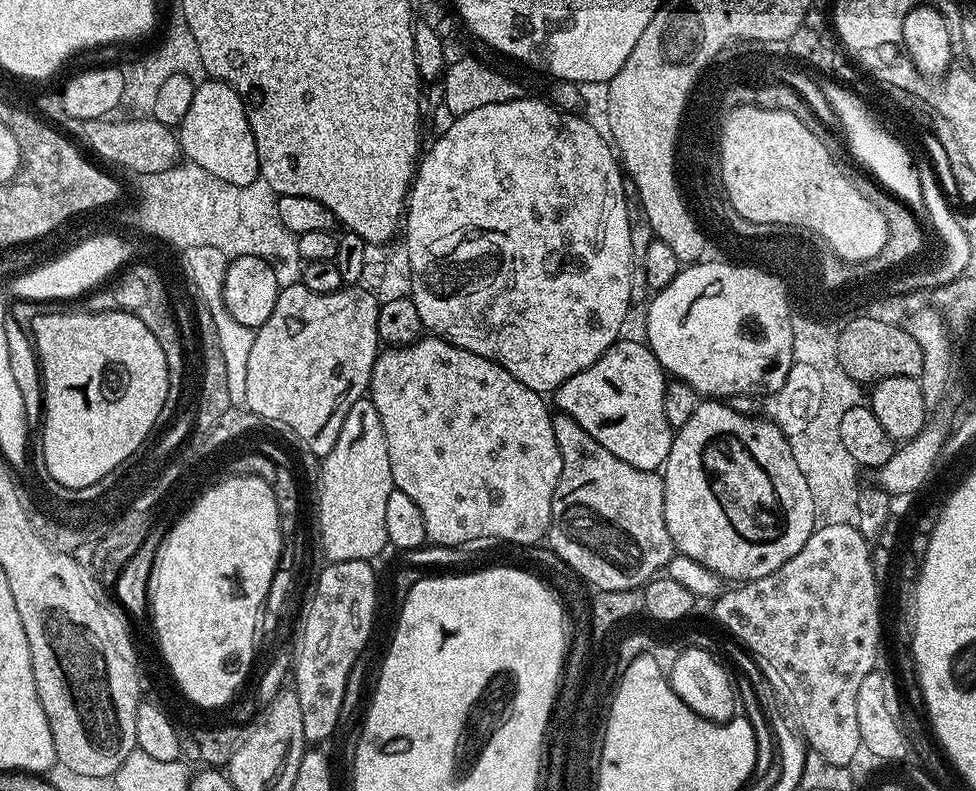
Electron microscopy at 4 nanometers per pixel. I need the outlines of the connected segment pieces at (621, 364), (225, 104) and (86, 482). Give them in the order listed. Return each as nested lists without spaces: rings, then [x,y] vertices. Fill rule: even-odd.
[[[619,339],[600,355],[598,362],[574,374],[574,378],[566,378],[566,382],[556,388],[555,407],[574,418],[574,422],[578,422],[578,426],[582,426],[582,430],[586,430],[594,442],[606,446],[614,458],[622,458],[622,462],[630,462],[630,466],[638,470],[654,472],[663,469],[674,435],[674,429],[668,425],[666,414],[662,411],[665,383],[666,373],[647,343]]]
[[[204,78],[197,83],[190,110],[186,110],[186,118],[178,125],[178,143],[181,153],[191,163],[210,170],[210,174],[222,178],[222,182],[246,186],[260,179],[258,150],[248,125],[248,112],[242,98],[226,82]]]
[[[90,312],[86,314],[46,314],[34,318],[30,327],[30,337],[39,357],[40,375],[43,379],[42,429],[44,438],[42,445],[47,470],[55,481],[65,488],[84,488],[106,478],[116,467],[122,466],[131,456],[136,456],[149,443],[148,435],[152,427],[160,420],[164,407],[170,404],[168,398],[168,368],[166,354],[162,354],[162,346],[158,346],[158,338],[150,334],[150,330],[138,318],[125,312]]]

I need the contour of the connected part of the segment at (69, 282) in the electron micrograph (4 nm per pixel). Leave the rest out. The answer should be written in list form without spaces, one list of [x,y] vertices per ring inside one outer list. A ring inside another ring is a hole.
[[[92,236],[81,244],[73,246],[69,252],[53,258],[49,264],[36,268],[33,272],[13,275],[16,281],[17,300],[64,300],[76,297],[101,287],[109,278],[115,277],[133,259],[132,248],[120,236]]]

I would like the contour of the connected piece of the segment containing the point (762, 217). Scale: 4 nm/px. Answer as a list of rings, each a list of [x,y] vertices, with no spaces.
[[[757,104],[742,105],[723,117],[722,127],[719,129],[719,163],[722,172],[722,182],[725,188],[725,197],[727,203],[734,210],[740,213],[740,219],[748,219],[754,223],[768,223],[778,225],[790,225],[800,228],[801,230],[811,234],[813,237],[819,238],[825,242],[843,261],[851,262],[867,262],[878,255],[887,240],[886,219],[882,218],[881,212],[877,210],[870,202],[866,202],[862,195],[851,185],[846,172],[836,165],[834,157],[828,153],[829,145],[825,141],[814,138],[814,134],[810,134],[810,130],[806,130],[806,126],[802,126],[802,122],[798,122],[798,118],[794,118],[794,114],[790,114],[786,110],[766,110],[760,108]]]

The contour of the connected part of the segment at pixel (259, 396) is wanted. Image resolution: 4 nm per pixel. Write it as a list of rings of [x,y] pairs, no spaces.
[[[301,282],[281,288],[270,318],[255,329],[254,346],[246,361],[243,407],[260,416],[261,421],[273,420],[289,428],[316,458],[330,454],[334,442],[338,442],[338,430],[342,430],[350,406],[365,399],[372,383],[374,362],[382,351],[378,334],[380,306],[374,294],[359,286],[342,286],[337,292],[315,292]]]

